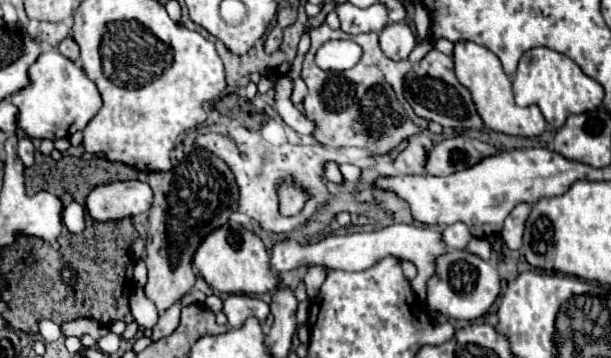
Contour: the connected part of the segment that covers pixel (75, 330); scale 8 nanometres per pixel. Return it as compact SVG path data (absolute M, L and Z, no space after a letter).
M80 318L80 320L72 320L72 322L64 322L60 326L64 336L82 336L82 334L90 334L94 340L98 340L100 336L108 334L106 326L100 326L98 322L90 320L90 318Z

